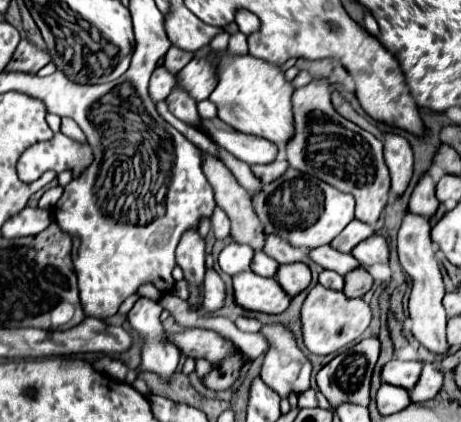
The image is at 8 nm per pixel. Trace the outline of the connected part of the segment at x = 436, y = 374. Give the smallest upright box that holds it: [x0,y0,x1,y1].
[409,361,443,403]

